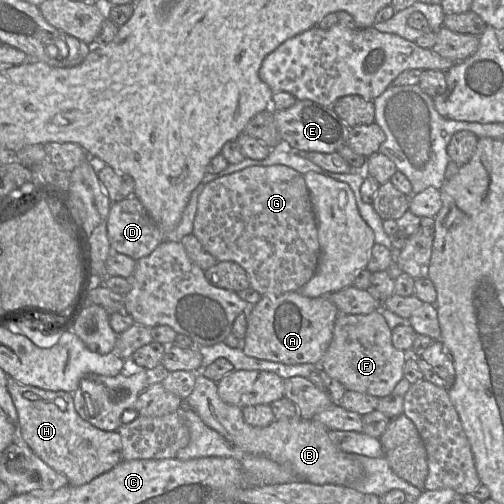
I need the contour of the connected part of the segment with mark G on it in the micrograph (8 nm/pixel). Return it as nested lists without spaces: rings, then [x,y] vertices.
[[[285,165],[250,166],[208,183],[198,197],[193,235],[217,261],[233,261],[247,273],[250,288],[261,295],[298,291],[315,274],[320,245],[310,193],[301,173]]]

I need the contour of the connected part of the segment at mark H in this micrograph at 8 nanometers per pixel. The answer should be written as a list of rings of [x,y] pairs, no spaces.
[[[10,377],[7,378],[7,390],[17,410],[18,439],[27,444],[45,464],[66,476],[69,481],[68,485],[86,484],[122,462],[122,442],[119,433],[98,429],[83,420],[75,410],[72,393],[22,385]]]

